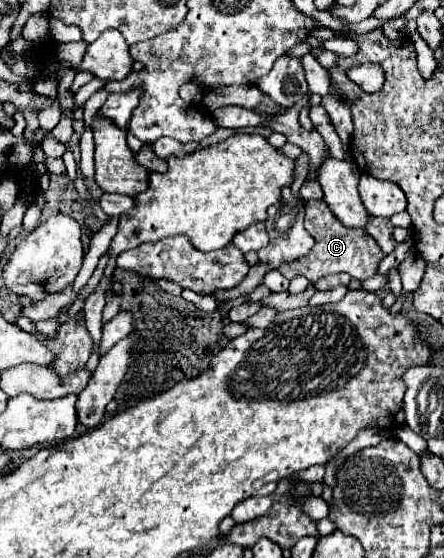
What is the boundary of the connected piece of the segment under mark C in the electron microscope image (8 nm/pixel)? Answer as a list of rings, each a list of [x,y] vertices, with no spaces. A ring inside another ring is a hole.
[[[306,201],[304,207],[306,207],[304,225],[306,225],[306,231],[314,237],[316,245],[312,247],[312,251],[306,257],[280,267],[280,273],[286,279],[294,279],[294,277],[302,275],[310,283],[314,283],[324,275],[342,273],[342,271],[358,281],[364,281],[364,279],[376,275],[376,267],[384,259],[384,253],[366,231],[350,231],[350,227],[342,227],[338,217],[328,209],[328,205],[324,201]]]

